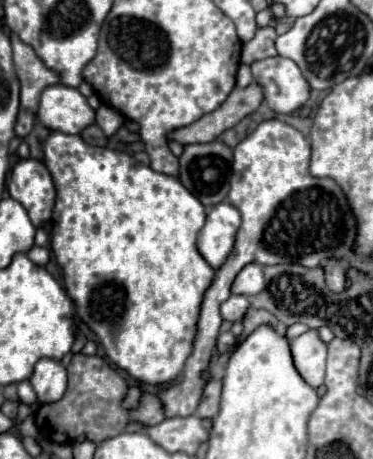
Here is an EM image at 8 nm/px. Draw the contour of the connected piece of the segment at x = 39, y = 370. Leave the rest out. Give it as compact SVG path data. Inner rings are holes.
M39 359L29 381L39 397L39 403L59 401L67 389L67 371L61 361Z

